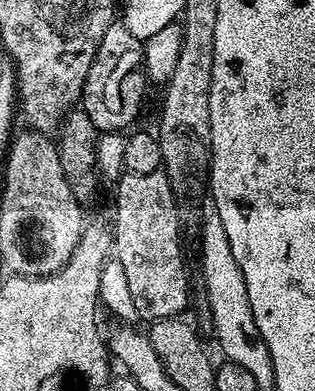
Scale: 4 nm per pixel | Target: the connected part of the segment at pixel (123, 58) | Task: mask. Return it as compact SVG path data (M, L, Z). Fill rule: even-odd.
M114 20L102 35L94 64L90 64L82 95L82 109L90 120L94 120L97 130L123 131L123 126L131 127L131 122L139 116L140 105L144 102L144 86L148 85L148 75L144 72L144 42L134 36L130 28L126 28L123 20Z

